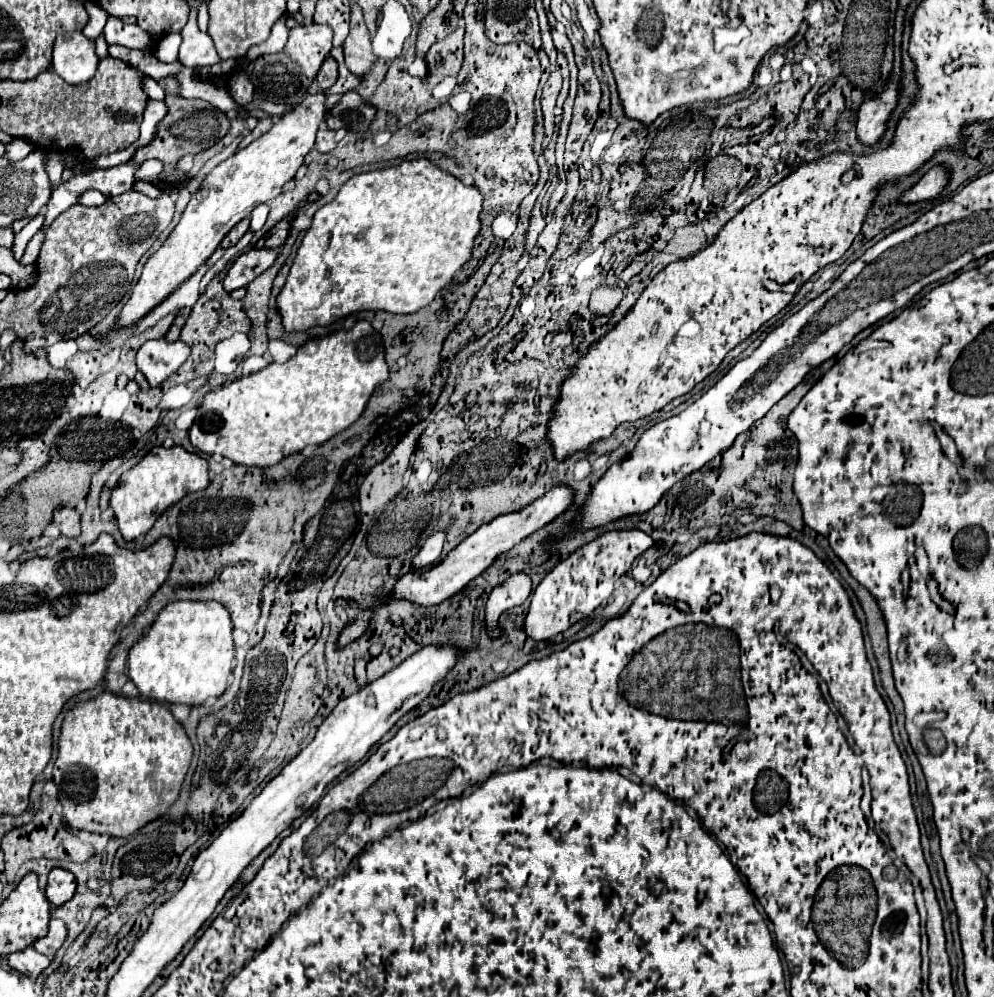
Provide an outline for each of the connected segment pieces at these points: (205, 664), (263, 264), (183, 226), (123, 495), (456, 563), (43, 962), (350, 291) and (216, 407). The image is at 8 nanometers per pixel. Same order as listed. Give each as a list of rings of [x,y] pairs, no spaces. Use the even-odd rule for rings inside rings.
[[[178,600],[168,604],[150,626],[150,630],[130,648],[128,674],[142,696],[164,704],[186,704],[200,706],[212,698],[218,698],[228,688],[228,678],[234,668],[234,642],[232,642],[232,620],[228,610],[220,602],[190,602]]]
[[[248,250],[238,260],[234,260],[232,268],[228,270],[228,276],[224,280],[224,290],[232,292],[240,286],[250,284],[254,278],[258,278],[266,268],[274,266],[274,260],[278,258],[278,250]]]
[[[308,94],[290,112],[280,116],[280,120],[270,128],[268,134],[254,140],[248,148],[238,150],[232,158],[218,164],[206,176],[200,190],[188,202],[180,222],[176,224],[168,240],[156,254],[148,258],[130,300],[120,312],[118,326],[128,326],[144,318],[154,306],[164,302],[164,298],[168,298],[186,278],[190,278],[198,270],[198,266],[202,266],[210,258],[210,254],[220,246],[222,238],[240,220],[248,218],[258,204],[270,202],[282,194],[282,186],[294,178],[306,154],[314,148],[316,132],[318,126],[326,120],[326,112],[326,94]]]
[[[154,446],[134,468],[124,472],[118,480],[118,486],[112,490],[110,508],[118,520],[120,532],[126,542],[144,536],[158,516],[166,512],[166,508],[174,506],[182,496],[198,490],[206,490],[210,484],[208,478],[208,462],[194,452],[188,452],[182,446]]]
[[[556,486],[550,492],[546,492],[542,498],[534,500],[530,506],[522,508],[520,512],[512,512],[512,514],[504,514],[498,516],[496,520],[484,524],[482,528],[478,528],[472,536],[468,536],[466,540],[462,540],[442,562],[438,562],[436,566],[416,574],[416,572],[408,572],[404,578],[400,578],[396,582],[396,590],[394,596],[396,598],[406,598],[410,602],[416,602],[420,606],[438,606],[444,600],[452,598],[454,594],[458,594],[468,582],[472,582],[474,578],[478,578],[486,568],[490,568],[496,558],[504,552],[508,552],[510,548],[514,548],[520,540],[524,540],[526,536],[534,534],[538,528],[546,526],[548,522],[552,522],[558,514],[562,514],[568,506],[572,504],[572,490],[566,486]]]
[[[30,946],[22,952],[8,956],[8,964],[10,964],[10,968],[22,972],[24,976],[30,976],[32,980],[36,980],[42,974],[42,970],[46,970],[50,966],[50,958],[46,958],[44,954],[36,952],[34,946]]]
[[[428,158],[350,178],[338,196],[314,214],[312,226],[298,248],[288,280],[276,300],[284,328],[302,332],[314,326],[328,326],[352,312],[386,310],[392,314],[414,314],[428,306],[472,258],[474,240],[480,234],[482,202],[484,196],[478,188],[464,186]]]
[[[360,320],[352,330],[340,330],[322,340],[308,340],[294,358],[284,364],[268,364],[264,370],[236,378],[228,386],[204,396],[198,416],[190,428],[190,442],[206,454],[220,454],[234,464],[274,466],[306,446],[320,446],[352,426],[364,412],[374,390],[388,380],[388,364],[380,332],[370,322]]]

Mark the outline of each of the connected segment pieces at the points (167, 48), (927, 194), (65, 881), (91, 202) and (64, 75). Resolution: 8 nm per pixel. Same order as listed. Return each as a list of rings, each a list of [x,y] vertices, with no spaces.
[[[180,32],[164,36],[164,40],[156,48],[156,58],[160,62],[176,62],[178,60],[178,46],[180,46],[180,42],[182,42]]]
[[[932,168],[928,174],[922,176],[922,180],[908,190],[902,200],[904,202],[920,202],[920,200],[930,200],[942,192],[942,188],[948,182],[948,174],[944,168]]]
[[[54,868],[48,874],[48,886],[46,886],[46,898],[50,900],[50,904],[58,906],[64,904],[66,900],[70,900],[76,892],[76,880],[74,874],[68,870],[60,870]]]
[[[86,190],[78,198],[78,204],[82,204],[82,206],[102,206],[104,202],[106,202],[106,196],[102,192],[96,192],[96,190]]]
[[[82,32],[58,36],[52,56],[54,72],[68,84],[84,84],[90,80],[100,62],[94,50],[94,42],[86,40]]]

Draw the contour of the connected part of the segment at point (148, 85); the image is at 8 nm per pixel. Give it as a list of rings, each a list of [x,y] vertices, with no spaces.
[[[146,78],[144,80],[144,92],[148,94],[148,98],[150,100],[158,100],[158,102],[162,102],[164,100],[164,88],[156,82],[156,80],[152,80],[152,78]]]

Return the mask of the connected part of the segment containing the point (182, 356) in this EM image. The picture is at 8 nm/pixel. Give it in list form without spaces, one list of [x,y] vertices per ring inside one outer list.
[[[148,340],[136,354],[136,366],[146,376],[150,388],[158,388],[158,384],[168,380],[188,360],[188,356],[190,346],[182,340]]]

